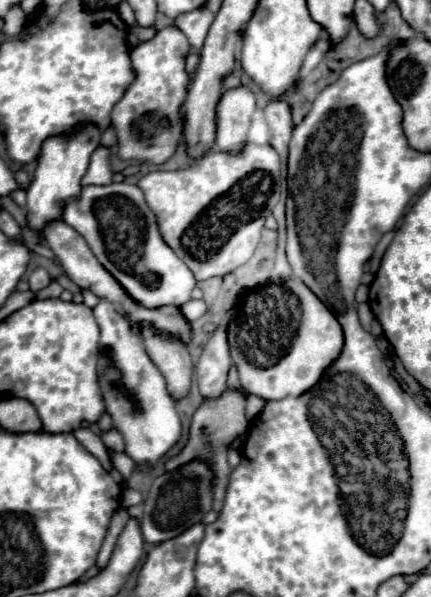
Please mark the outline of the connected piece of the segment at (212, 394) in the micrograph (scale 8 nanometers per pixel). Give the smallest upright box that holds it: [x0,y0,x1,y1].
[196,322,232,398]

